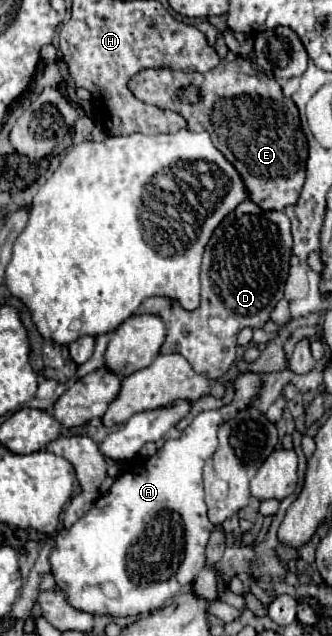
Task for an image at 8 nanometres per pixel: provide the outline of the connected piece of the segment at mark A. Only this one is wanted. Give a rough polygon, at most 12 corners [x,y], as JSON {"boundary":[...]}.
{"boundary":[[260,395],[198,413],[58,533],[50,565],[76,609],[164,607],[214,529],[202,467]]}

